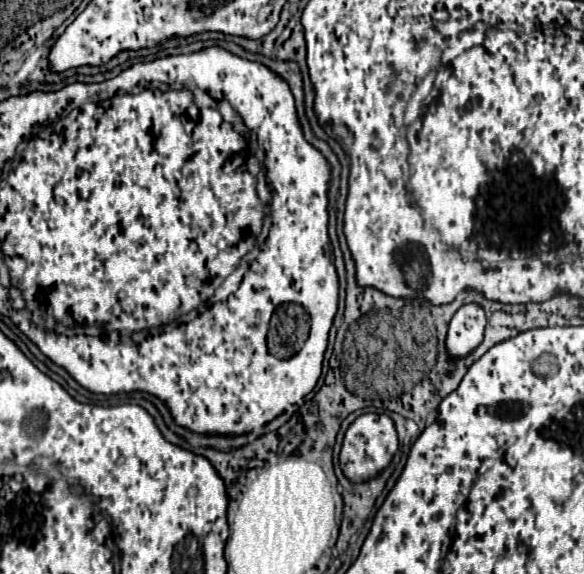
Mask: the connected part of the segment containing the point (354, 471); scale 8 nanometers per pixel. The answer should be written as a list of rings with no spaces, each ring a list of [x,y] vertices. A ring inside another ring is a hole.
[[[365,413],[357,417],[351,427],[345,433],[341,455],[339,455],[339,465],[343,469],[343,475],[351,483],[363,483],[379,475],[393,459],[397,453],[397,431],[393,427],[393,421],[387,415],[375,415],[375,413]]]

